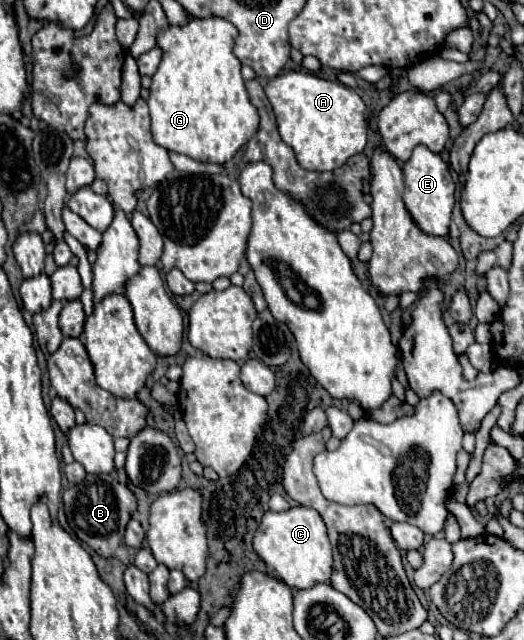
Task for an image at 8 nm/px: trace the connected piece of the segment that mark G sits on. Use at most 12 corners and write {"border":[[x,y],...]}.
{"border":[[194,18],[160,32],[152,140],[228,162],[258,130],[232,46]]}

